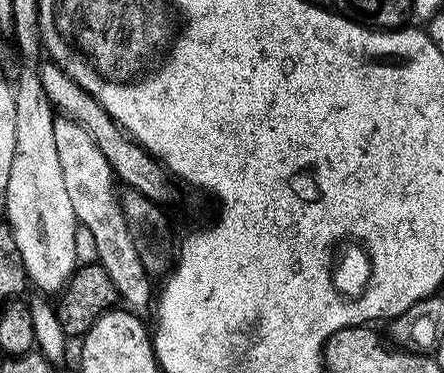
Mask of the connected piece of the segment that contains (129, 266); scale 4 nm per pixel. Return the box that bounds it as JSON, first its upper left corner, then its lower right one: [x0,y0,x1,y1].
[54,117,152,313]

